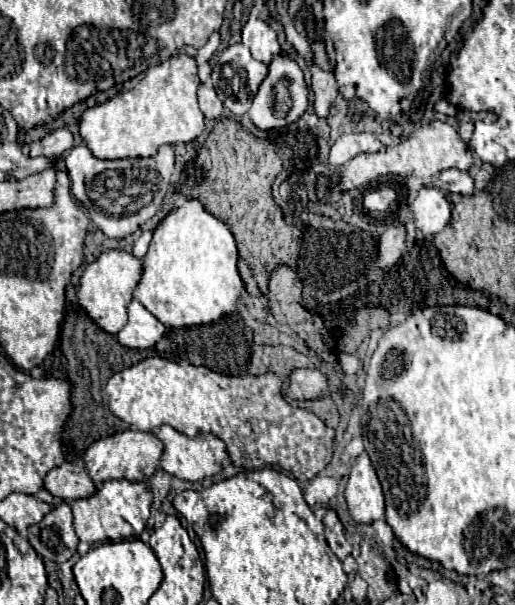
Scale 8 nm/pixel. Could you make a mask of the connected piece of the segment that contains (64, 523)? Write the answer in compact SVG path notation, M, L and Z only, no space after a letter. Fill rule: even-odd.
M66 503L54 507L38 525L28 527L28 541L44 561L64 563L78 547L72 527L72 509Z

